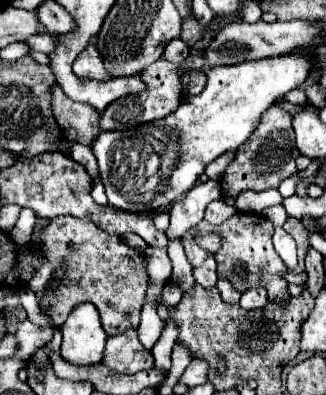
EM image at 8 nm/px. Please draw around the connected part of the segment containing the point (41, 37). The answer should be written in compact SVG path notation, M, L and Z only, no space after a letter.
M39 33L39 35L35 35L33 39L29 39L29 41L25 41L25 45L29 47L29 49L35 49L35 51L41 51L41 53L51 53L53 51L53 35L49 35L49 33Z

